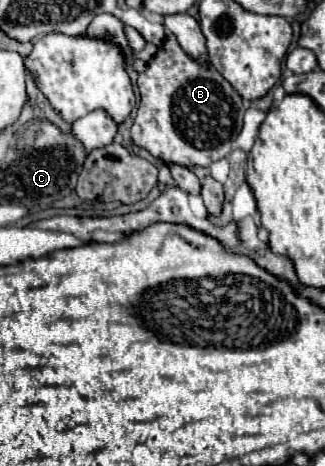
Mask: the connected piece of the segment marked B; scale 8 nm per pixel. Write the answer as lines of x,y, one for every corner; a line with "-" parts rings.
167,32
165,42
159,46
157,54
147,62
147,68
139,74
137,86
141,92
141,104
131,128
131,142
135,146
149,150
151,156
161,160
165,166
177,164
183,168
211,166
213,162
225,158
233,150
233,142
243,126
243,98
215,68
203,68
197,62
193,62
181,50
171,32

